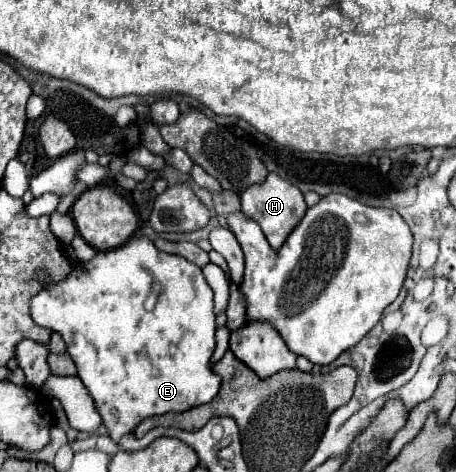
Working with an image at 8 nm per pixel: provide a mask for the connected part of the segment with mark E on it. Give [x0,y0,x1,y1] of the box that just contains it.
[30,238,222,442]

